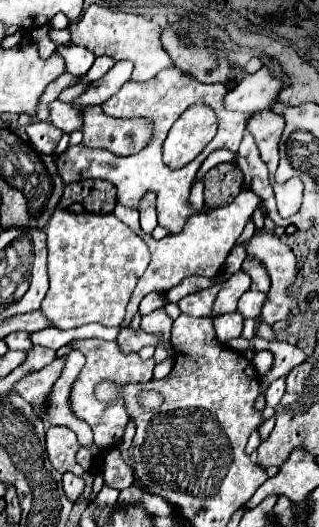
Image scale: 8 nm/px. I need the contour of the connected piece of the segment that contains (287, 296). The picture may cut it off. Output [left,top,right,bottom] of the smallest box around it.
[244,227,302,325]

